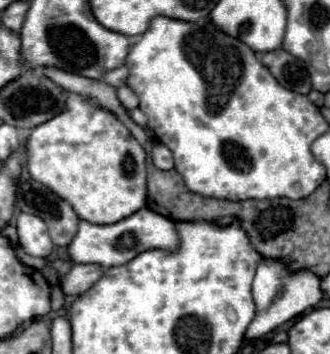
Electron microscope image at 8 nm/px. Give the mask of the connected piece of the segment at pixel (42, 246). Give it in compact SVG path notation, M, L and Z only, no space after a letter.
M21 213L17 217L17 233L19 233L19 245L25 249L25 253L43 259L51 255L53 241L41 217L31 213Z

